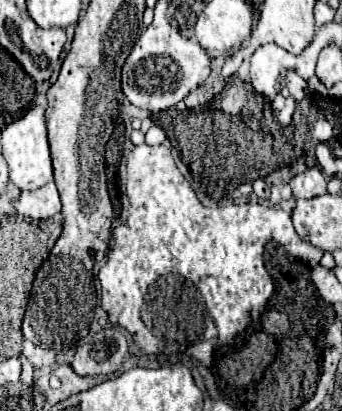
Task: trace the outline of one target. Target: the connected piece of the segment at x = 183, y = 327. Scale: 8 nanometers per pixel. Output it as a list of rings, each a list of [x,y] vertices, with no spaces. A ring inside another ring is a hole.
[[[137,145],[133,147],[133,151],[129,153],[129,159],[127,159],[127,197],[131,201],[131,207],[129,207],[129,217],[125,221],[125,225],[117,227],[113,231],[113,241],[111,241],[111,249],[109,249],[109,255],[107,255],[107,263],[101,267],[99,271],[99,281],[101,281],[101,307],[107,311],[109,315],[109,321],[111,323],[117,323],[121,327],[125,327],[133,341],[137,343],[137,347],[145,353],[187,353],[191,355],[193,359],[197,359],[199,363],[203,363],[205,367],[209,367],[213,363],[213,351],[217,349],[217,345],[225,345],[225,343],[233,343],[235,335],[241,333],[255,317],[259,317],[259,313],[265,309],[269,297],[273,295],[273,279],[269,277],[269,273],[265,271],[265,265],[263,265],[263,247],[265,243],[269,241],[275,241],[279,245],[285,247],[285,251],[289,255],[293,255],[295,259],[303,259],[303,261],[309,261],[311,267],[319,265],[321,257],[323,257],[323,251],[317,249],[315,245],[311,245],[309,241],[305,241],[303,237],[297,235],[297,231],[293,229],[293,221],[291,221],[291,215],[285,213],[283,209],[279,207],[271,207],[271,205],[261,205],[261,203],[245,203],[245,205],[231,205],[231,207],[217,207],[217,209],[209,209],[209,207],[203,207],[195,195],[195,191],[191,189],[191,185],[185,181],[185,177],[179,173],[173,157],[171,157],[171,151],[165,147],[165,145]]]

